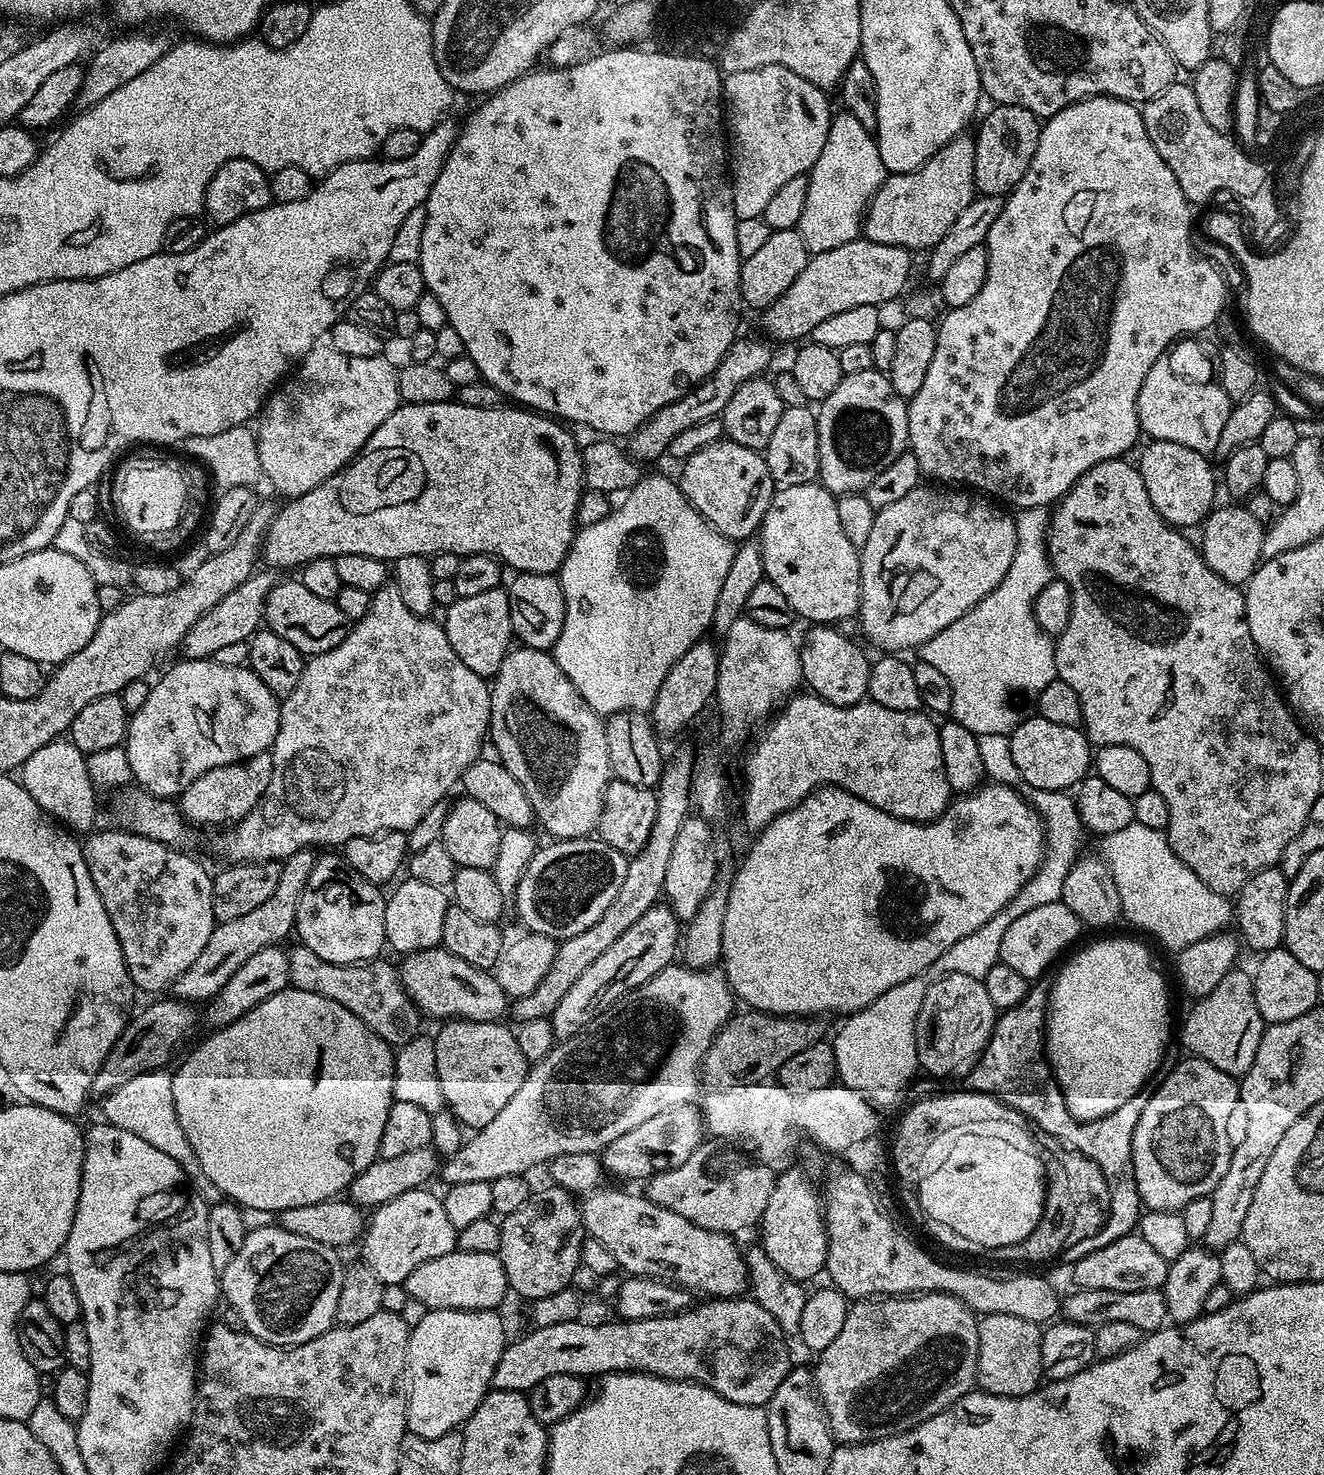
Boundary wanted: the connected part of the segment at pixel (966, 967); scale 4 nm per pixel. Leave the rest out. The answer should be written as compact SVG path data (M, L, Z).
M1028 788L1026 799L1031 804L1034 811L1039 816L1043 825L1044 849L1040 864L1036 872L1020 887L1018 894L1009 904L1004 907L986 926L974 930L974 934L966 934L938 962L934 962L927 970L927 975L932 978L948 976L951 972L961 972L975 980L983 980L986 974L990 974L990 966L1000 963L1000 951L1002 950L1002 938L1009 928L1010 922L1022 918L1026 910L1034 910L1034 906L1046 906L1050 902L1060 900L1062 886L1066 882L1066 874L1072 869L1078 857L1081 855L1080 832L1082 825L1080 815L1076 812L1075 799L1067 791L1051 792L1050 790L1038 790L1037 788Z

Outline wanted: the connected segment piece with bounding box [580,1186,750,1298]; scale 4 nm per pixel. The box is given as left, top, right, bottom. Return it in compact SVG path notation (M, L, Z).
M601 1186L583 1197L580 1217L585 1233L602 1242L625 1273L667 1280L693 1294L705 1292L703 1295L708 1298L740 1298L749 1291L748 1263L729 1233L694 1226L682 1214L658 1206L647 1195L635 1196L608 1187Z

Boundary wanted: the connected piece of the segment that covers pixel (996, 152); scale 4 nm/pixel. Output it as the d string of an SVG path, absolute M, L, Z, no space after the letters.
M996 104L993 109L981 122L980 129L974 132L974 182L977 193L982 196L1004 196L1016 187L1034 158L1042 127L1038 117L1023 106Z

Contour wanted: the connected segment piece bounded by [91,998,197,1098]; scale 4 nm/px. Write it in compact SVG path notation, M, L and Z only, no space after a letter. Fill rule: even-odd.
M156 998L149 1008L144 1008L140 1013L133 1015L124 1026L123 1034L110 1050L104 1065L92 1083L91 1095L97 1098L109 1096L118 1086L130 1082L130 1078L138 1078L138 1074L155 1072L163 1069L164 1064L176 1052L176 1047L188 1036L188 1031L196 1024L196 1011L187 1000Z

